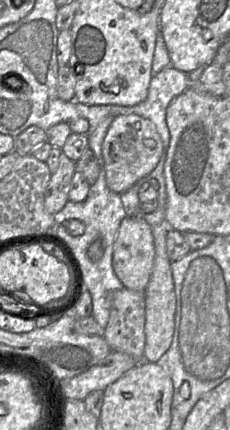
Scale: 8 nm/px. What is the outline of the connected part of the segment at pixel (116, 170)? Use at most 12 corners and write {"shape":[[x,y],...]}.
{"shape":[[116,116],[102,143],[107,186],[124,193],[154,170],[150,120]]}

